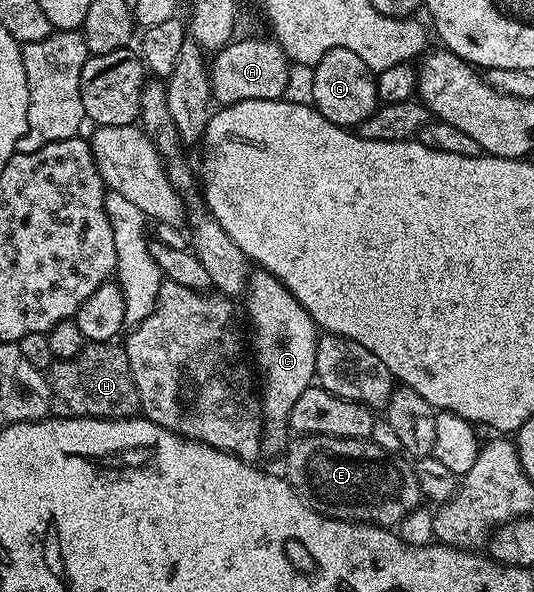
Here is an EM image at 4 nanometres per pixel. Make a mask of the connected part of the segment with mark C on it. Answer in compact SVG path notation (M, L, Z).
M256 270L249 275L247 300L248 320L252 323L250 348L256 351L255 367L262 389L262 452L265 457L279 457L290 443L290 410L294 410L294 402L298 402L307 388L313 387L316 379L318 329L302 302L298 302L283 282L269 272Z

